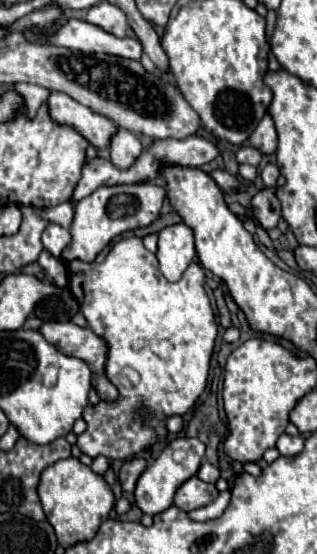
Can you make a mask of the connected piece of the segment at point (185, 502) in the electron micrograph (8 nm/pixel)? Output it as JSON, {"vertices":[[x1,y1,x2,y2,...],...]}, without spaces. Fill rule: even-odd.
{"vertices":[[192,476,190,480,186,480,178,488,176,498,174,498,174,506,178,506,184,512,190,512,190,510,208,506,216,496,218,496,218,490,216,490,214,484,202,482,200,478]]}

